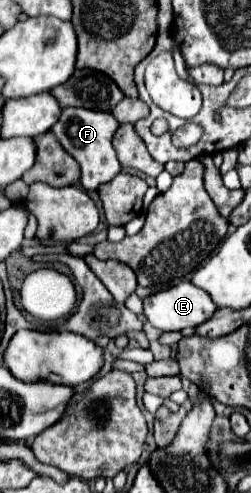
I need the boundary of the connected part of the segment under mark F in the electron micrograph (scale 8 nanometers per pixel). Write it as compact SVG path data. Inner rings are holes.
M77 107L63 109L59 121L51 127L61 147L79 161L81 185L89 191L99 189L99 185L103 183L109 183L121 171L121 163L111 147L111 137L117 131L117 127L119 123L109 111L91 111L91 109L77 109Z

